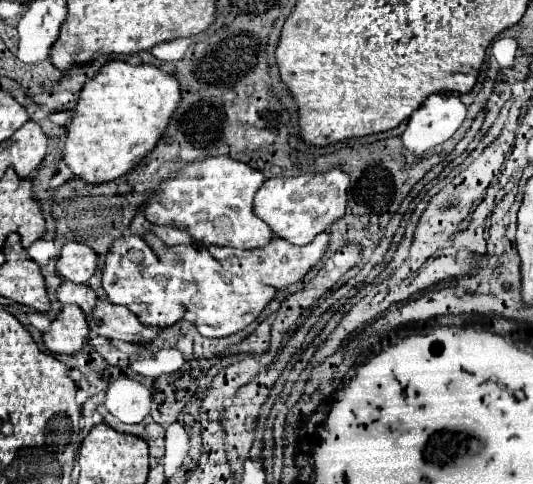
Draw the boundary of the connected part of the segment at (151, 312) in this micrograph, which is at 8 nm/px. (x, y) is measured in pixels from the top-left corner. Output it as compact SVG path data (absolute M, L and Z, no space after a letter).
M127 235L111 243L101 271L101 287L105 289L107 299L111 299L111 303L129 307L143 325L161 329L171 327L185 315L185 307L167 293L167 275L163 273L163 267L155 253L145 243L133 243L133 239L139 237Z

